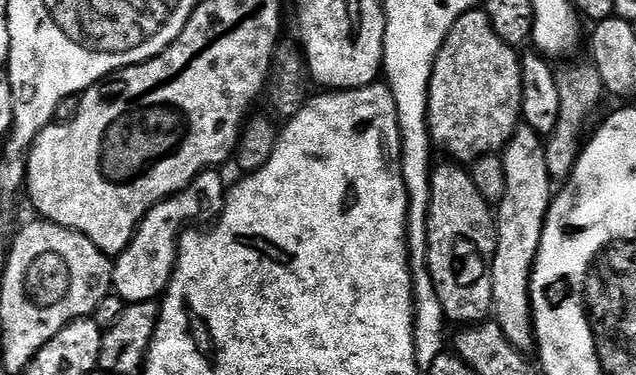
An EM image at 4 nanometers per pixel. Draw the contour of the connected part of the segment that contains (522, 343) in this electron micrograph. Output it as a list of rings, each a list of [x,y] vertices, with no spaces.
[[[524,124],[518,125],[500,155],[505,169],[506,190],[495,210],[497,247],[493,261],[493,314],[503,328],[503,336],[516,350],[532,351],[533,305],[529,295],[529,281],[539,252],[549,203],[555,197],[555,183],[547,172],[546,139]]]

